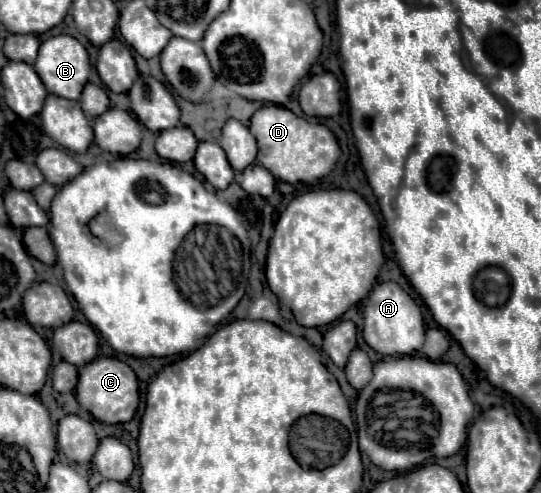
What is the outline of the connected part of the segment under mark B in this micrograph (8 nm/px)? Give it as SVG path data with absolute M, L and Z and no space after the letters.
M60 34L60 36L52 36L48 40L42 42L40 50L38 50L38 58L34 62L34 70L36 74L42 78L46 90L50 94L56 94L60 98L70 98L70 100L78 100L82 94L84 84L88 82L88 74L90 74L90 60L88 60L88 52L86 48L72 36Z

